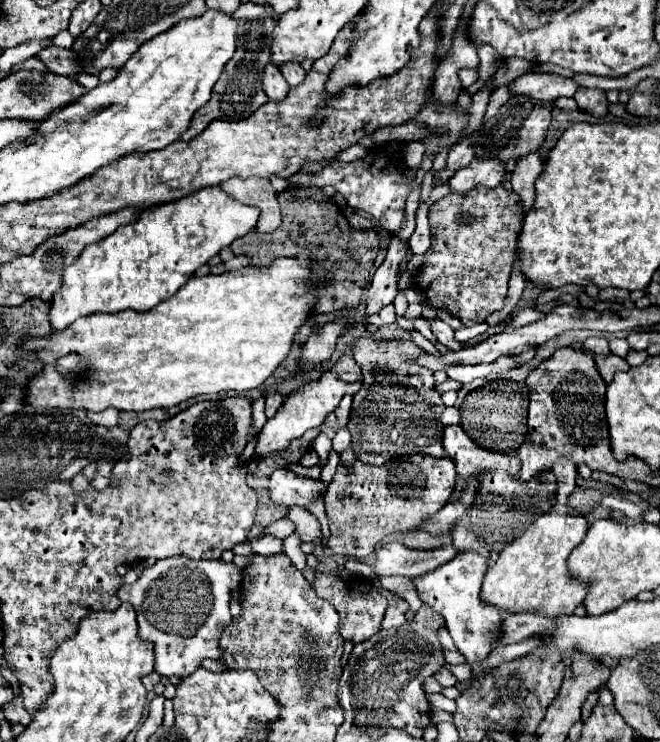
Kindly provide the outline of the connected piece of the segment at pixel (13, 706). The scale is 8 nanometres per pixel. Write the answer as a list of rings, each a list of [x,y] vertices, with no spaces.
[[[17,693],[11,703],[3,705],[3,715],[5,715],[5,719],[7,719],[9,723],[21,723],[21,725],[29,725],[31,719],[33,719],[33,717],[25,711],[25,707],[23,707],[21,693]]]

